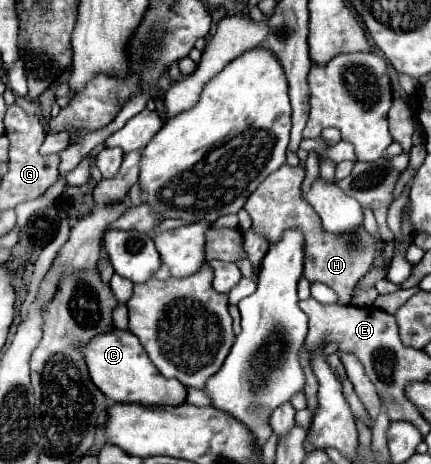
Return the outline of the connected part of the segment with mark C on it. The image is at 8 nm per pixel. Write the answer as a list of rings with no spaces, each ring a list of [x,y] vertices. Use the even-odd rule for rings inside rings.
[[[111,330],[95,336],[83,348],[85,362],[93,384],[111,400],[119,404],[135,402],[143,406],[181,406],[187,398],[187,386],[173,378],[165,378],[145,354],[139,338],[125,330]]]

